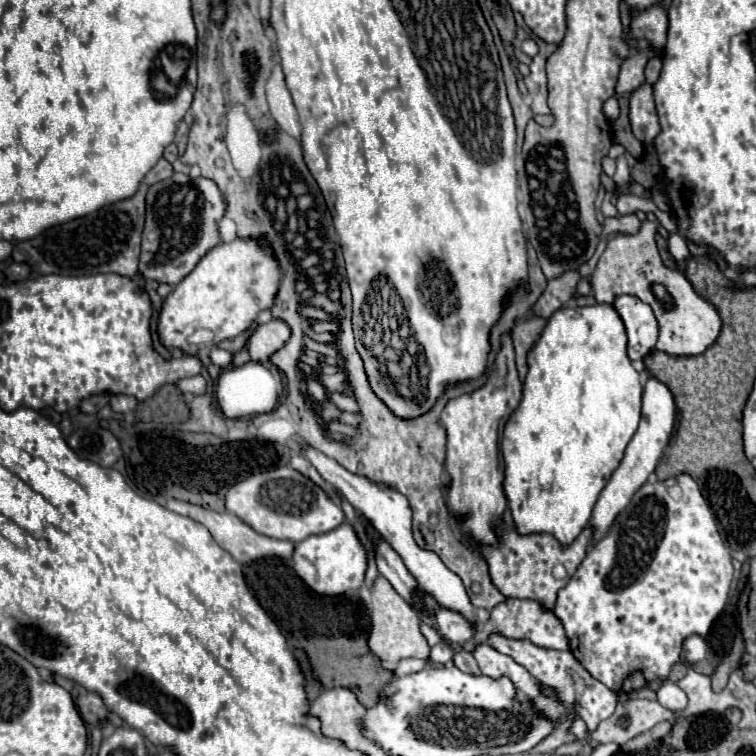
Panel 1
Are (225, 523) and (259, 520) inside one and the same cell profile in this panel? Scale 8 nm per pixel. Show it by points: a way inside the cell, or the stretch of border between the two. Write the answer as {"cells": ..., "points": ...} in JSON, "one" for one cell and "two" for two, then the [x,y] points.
{"cells":"two","points":[[226,512],[231,512],[240,517],[248,526],[255,529],[257,533],[267,535],[267,537],[272,537],[273,539],[289,540],[296,544]]}

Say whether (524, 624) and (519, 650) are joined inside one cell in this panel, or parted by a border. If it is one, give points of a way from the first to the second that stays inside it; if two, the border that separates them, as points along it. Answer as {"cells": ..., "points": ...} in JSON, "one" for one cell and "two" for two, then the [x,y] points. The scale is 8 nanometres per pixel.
{"cells":"two","points":[[486,642],[491,635],[497,634],[507,637],[507,639],[531,641],[533,645],[538,645],[545,649],[570,650]]}

